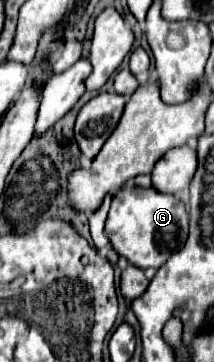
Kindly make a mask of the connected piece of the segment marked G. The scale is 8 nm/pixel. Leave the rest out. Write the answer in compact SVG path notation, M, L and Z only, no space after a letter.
M127 184L111 202L111 210L105 224L105 234L115 252L127 258L131 264L145 268L159 268L171 254L179 252L185 244L189 230L189 214L185 204L171 196L161 194L155 188L141 188Z

